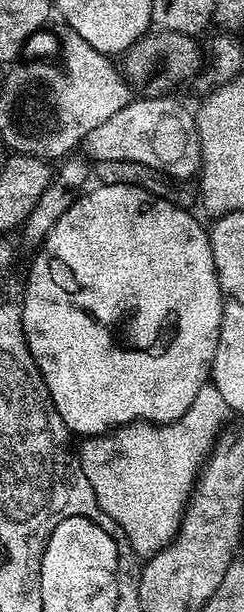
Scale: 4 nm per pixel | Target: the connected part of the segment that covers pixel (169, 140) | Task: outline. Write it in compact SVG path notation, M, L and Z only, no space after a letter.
M173 96L132 99L127 105L111 116L106 123L93 128L91 132L82 140L82 153L92 161L105 160L131 160L145 164L166 177L173 177L177 182L187 182L185 180L198 175L201 169L201 141L199 140L197 119L191 110L187 110Z

